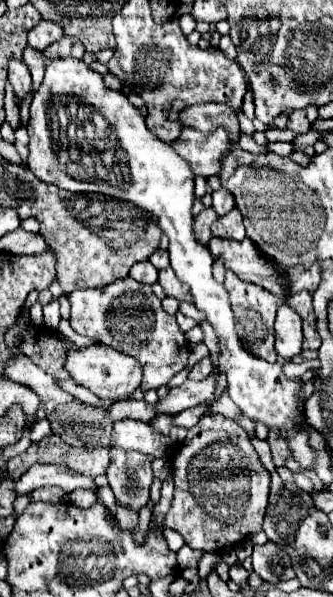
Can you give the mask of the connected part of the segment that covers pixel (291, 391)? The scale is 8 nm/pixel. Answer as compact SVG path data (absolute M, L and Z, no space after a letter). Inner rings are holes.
M52 57L46 63L46 75L40 89L34 93L30 103L30 121L28 121L28 137L30 137L30 155L28 169L42 181L52 183L56 187L74 191L74 193L90 193L94 191L94 181L78 181L66 175L60 169L56 159L56 151L52 151L52 141L48 139L48 99L52 95L76 95L84 105L96 107L104 119L116 127L116 137L120 147L128 153L130 167L130 187L120 189L116 195L122 201L128 201L136 207L146 209L158 229L170 239L170 267L176 277L190 287L192 303L200 313L206 315L206 321L214 327L218 337L218 369L228 379L228 395L240 407L240 411L254 423L264 423L270 429L280 429L280 437L288 443L292 457L300 465L302 471L314 471L316 453L310 447L310 431L304 427L304 401L298 399L300 389L304 387L302 379L288 379L282 371L282 365L268 363L252 353L240 343L234 327L234 313L230 305L228 291L222 283L216 283L212 275L214 257L206 245L202 245L194 235L194 215L192 203L194 195L194 173L186 159L182 159L170 141L158 139L148 127L142 111L134 107L126 93L108 89L102 81L102 75L92 71L82 59L76 57Z

